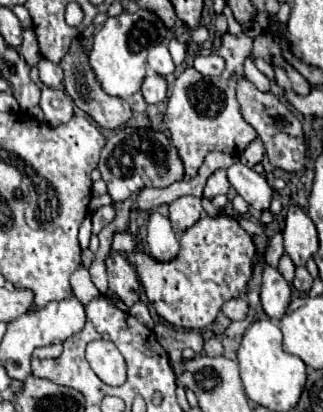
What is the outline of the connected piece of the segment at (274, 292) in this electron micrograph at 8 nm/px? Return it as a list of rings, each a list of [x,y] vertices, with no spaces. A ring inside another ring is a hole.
[[[264,265],[262,285],[260,285],[260,303],[264,313],[270,319],[280,321],[290,303],[290,283],[280,275],[278,269]]]

